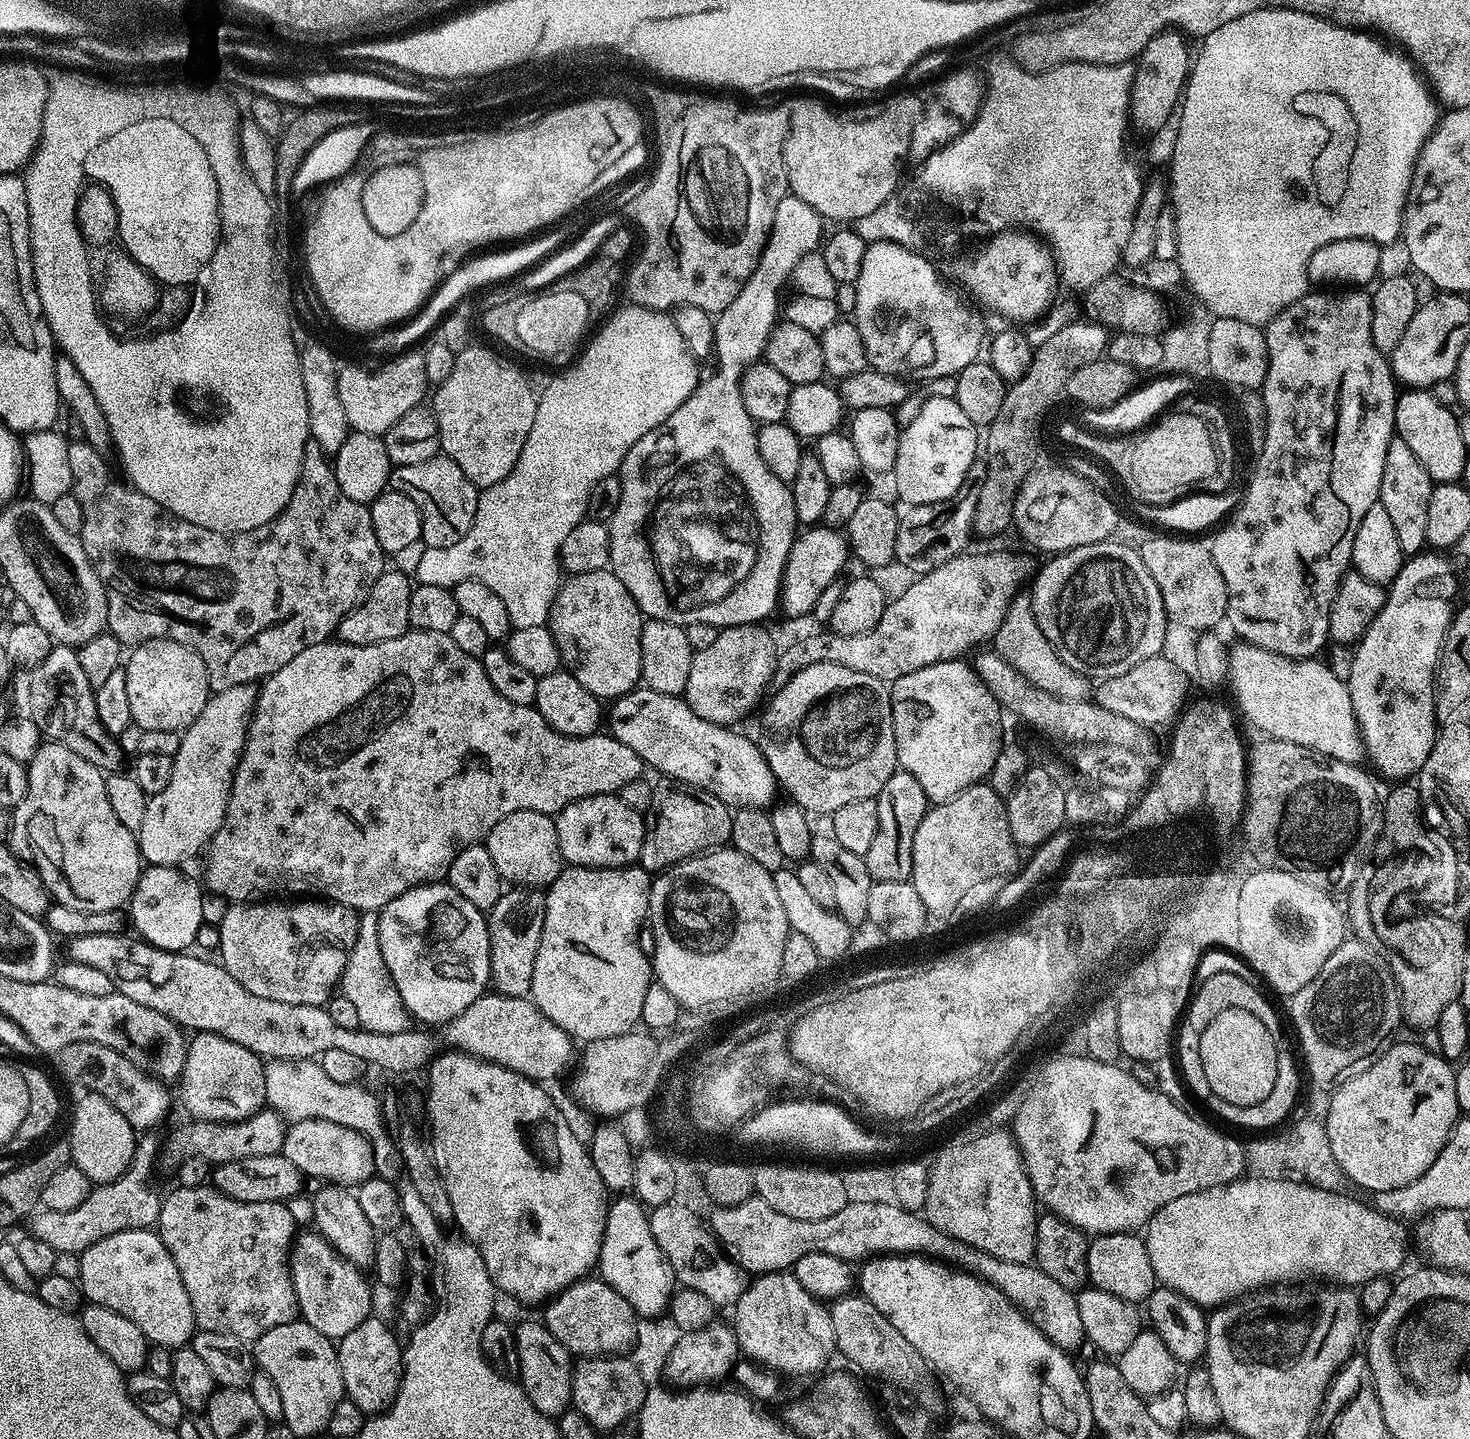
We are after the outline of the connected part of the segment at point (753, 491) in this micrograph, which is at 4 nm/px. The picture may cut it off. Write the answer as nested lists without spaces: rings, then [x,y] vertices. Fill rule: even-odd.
[[[715,374],[709,375],[709,380],[701,379],[696,389],[650,434],[638,438],[634,446],[625,454],[620,463],[618,475],[622,494],[618,502],[618,510],[614,510],[612,519],[608,524],[610,534],[610,571],[614,573],[626,586],[628,593],[634,598],[634,602],[640,607],[645,617],[654,620],[665,620],[685,626],[694,622],[706,622],[717,626],[731,626],[733,624],[760,624],[771,614],[777,611],[780,599],[780,581],[784,579],[784,567],[788,561],[788,555],[792,549],[792,542],[798,535],[798,525],[794,514],[794,498],[789,485],[783,484],[762,462],[762,454],[758,454],[758,442],[756,441],[757,425],[750,418],[746,406],[742,402],[742,394]]]

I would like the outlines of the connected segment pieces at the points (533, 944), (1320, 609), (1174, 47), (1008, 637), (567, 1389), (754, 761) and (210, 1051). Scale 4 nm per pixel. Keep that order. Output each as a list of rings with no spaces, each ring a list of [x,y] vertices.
[[[516,886],[508,891],[494,902],[486,916],[492,967],[490,984],[499,995],[527,997],[532,990],[534,958],[538,958],[538,946],[542,942],[546,914],[545,893],[528,886]]]
[[[1324,290],[1309,291],[1290,306],[1286,306],[1266,325],[1264,336],[1268,350],[1268,369],[1262,385],[1262,397],[1267,416],[1267,435],[1262,452],[1255,457],[1256,469],[1248,480],[1248,489],[1244,492],[1244,498],[1242,494],[1238,507],[1227,521],[1229,524],[1213,540],[1210,540],[1212,557],[1226,582],[1228,591],[1226,624],[1241,636],[1244,644],[1253,644],[1255,648],[1265,648],[1274,654],[1297,658],[1315,657],[1316,651],[1320,647],[1323,649],[1329,643],[1330,606],[1336,597],[1341,578],[1349,571],[1354,550],[1354,534],[1358,534],[1358,522],[1362,522],[1366,510],[1370,510],[1370,506],[1374,506],[1379,501],[1382,466],[1386,462],[1386,446],[1390,446],[1396,430],[1398,381],[1392,375],[1389,357],[1380,352],[1378,346],[1374,346],[1374,334],[1370,330],[1371,295],[1364,290],[1340,290],[1337,296],[1332,292],[1320,291]]]
[[[1165,30],[1150,38],[1150,42],[1146,42],[1146,46],[1140,51],[1135,65],[1136,77],[1132,83],[1130,109],[1130,118],[1135,125],[1137,123],[1147,130],[1155,130],[1163,128],[1173,119],[1184,94],[1184,85],[1188,82],[1190,52],[1188,56],[1187,42],[1189,43],[1179,31]]]
[[[1016,598],[1009,603],[1008,612],[1002,618],[1002,626],[998,626],[994,637],[994,651],[1006,662],[1010,662],[1010,666],[1014,666],[1014,670],[1018,670],[1022,678],[1030,678],[1034,686],[1050,694],[1067,700],[1079,700],[1089,695],[1090,684],[1085,676],[1070,670],[1070,666],[1066,666],[1066,662],[1058,658],[1054,646],[1046,642],[1046,634],[1042,634],[1032,613],[1031,599],[1018,600]]]
[[[539,1319],[524,1320],[515,1325],[518,1342],[518,1366],[520,1374],[518,1383],[523,1388],[526,1398],[534,1402],[534,1410],[544,1416],[559,1418],[572,1408],[572,1370],[573,1353],[569,1352],[554,1334]]]
[[[643,686],[627,692],[624,696],[617,696],[611,701],[609,708],[612,709],[609,712],[607,709],[606,712],[607,731],[615,740],[622,742],[622,746],[630,746],[630,750],[634,750],[634,754],[643,758],[649,769],[657,768],[658,771],[664,772],[660,774],[665,777],[706,790],[729,806],[764,808],[773,803],[772,795],[778,792],[776,777],[773,776],[755,739],[740,738],[732,734],[732,730],[725,725],[711,724],[698,718],[698,714],[694,714],[694,710],[690,710],[690,706],[680,696],[658,694]]]
[[[197,1031],[192,1037],[187,1041],[186,1062],[178,1081],[180,1100],[192,1118],[244,1120],[261,1111],[266,1104],[266,1064],[261,1056],[222,1034]]]

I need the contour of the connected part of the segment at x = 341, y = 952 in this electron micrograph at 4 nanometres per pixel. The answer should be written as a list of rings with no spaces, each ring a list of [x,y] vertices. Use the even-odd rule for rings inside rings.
[[[296,898],[293,904],[256,904],[257,902],[236,902],[229,907],[228,913],[218,925],[220,932],[220,956],[223,968],[226,969],[250,994],[258,994],[258,998],[274,998],[274,1002],[290,1002],[291,1004],[305,1004],[306,1006],[324,1006],[328,999],[337,991],[336,983],[341,983],[344,967],[348,961],[349,941],[354,936],[354,920],[351,920],[349,909],[342,904],[325,902],[320,898]]]

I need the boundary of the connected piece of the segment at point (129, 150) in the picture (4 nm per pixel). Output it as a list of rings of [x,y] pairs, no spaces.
[[[161,117],[150,118],[148,120],[137,121],[136,128],[128,129],[128,132],[120,132],[120,136],[116,135],[116,140],[109,140],[108,144],[104,144],[104,148],[96,148],[96,152],[92,152],[92,160],[88,160],[88,168],[92,168],[92,174],[96,180],[96,184],[101,187],[112,187],[112,191],[116,192],[116,200],[120,200],[117,204],[118,216],[124,220],[124,240],[135,257],[139,257],[139,261],[144,262],[143,270],[156,278],[163,277],[164,280],[185,281],[188,277],[197,277],[205,271],[207,264],[211,260],[209,253],[212,252],[213,241],[216,236],[216,198],[214,198],[214,180],[204,156],[205,147],[196,140],[193,134],[189,133],[188,128],[184,125],[183,120],[179,117]]]

